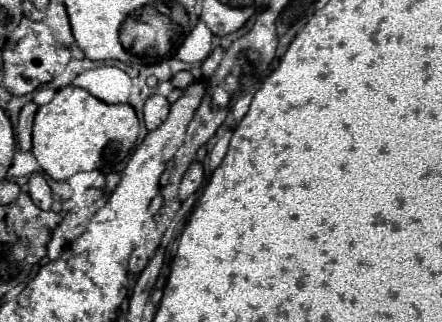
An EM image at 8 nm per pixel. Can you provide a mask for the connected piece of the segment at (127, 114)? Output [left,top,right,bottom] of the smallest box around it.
[33,84,139,180]

